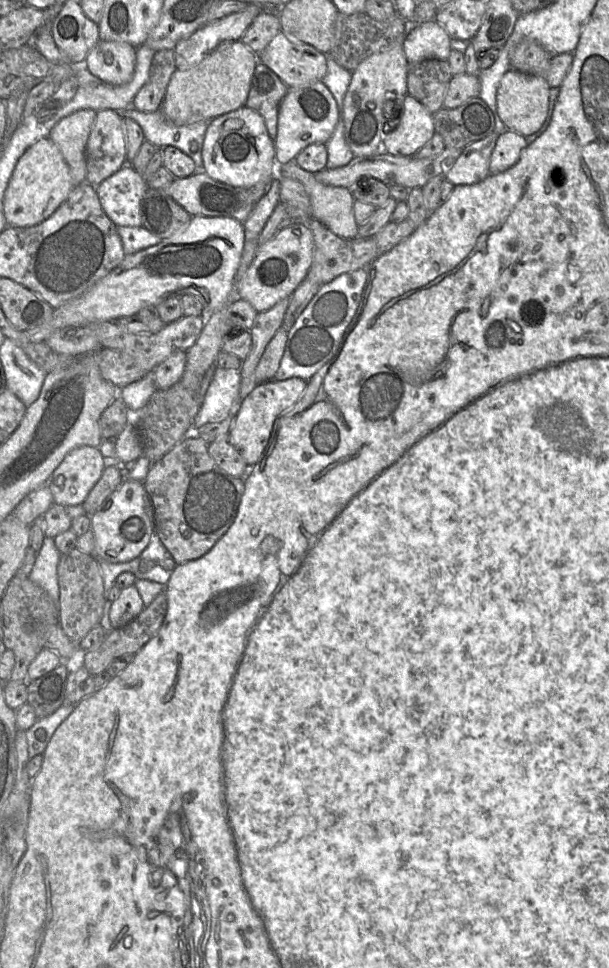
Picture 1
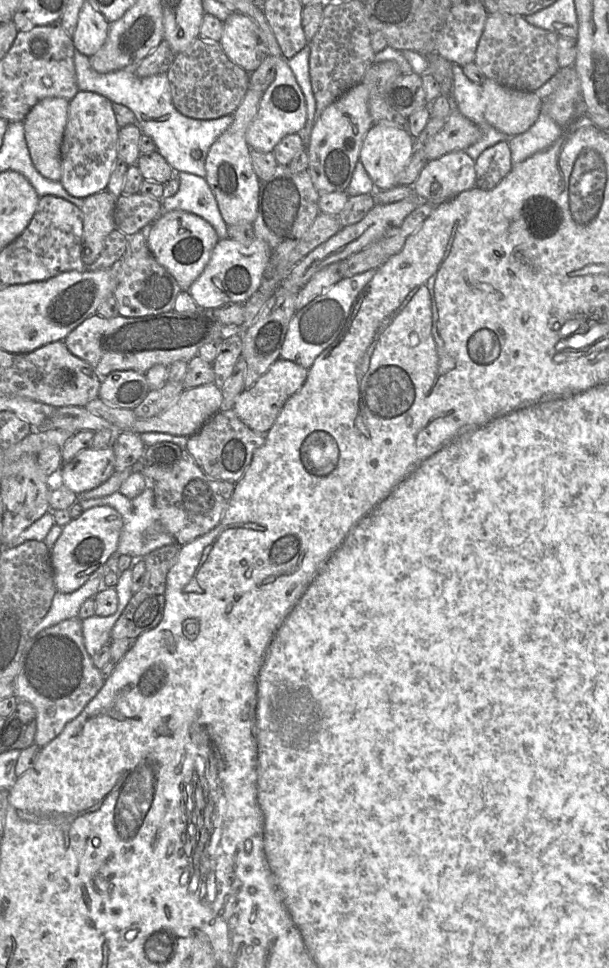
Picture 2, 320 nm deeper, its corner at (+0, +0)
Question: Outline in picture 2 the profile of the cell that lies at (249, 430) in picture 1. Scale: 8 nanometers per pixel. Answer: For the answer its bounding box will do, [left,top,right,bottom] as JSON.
[232,358,306,435]

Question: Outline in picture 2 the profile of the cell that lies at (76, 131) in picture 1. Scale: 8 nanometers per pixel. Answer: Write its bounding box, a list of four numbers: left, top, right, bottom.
[24,97,69,181]

